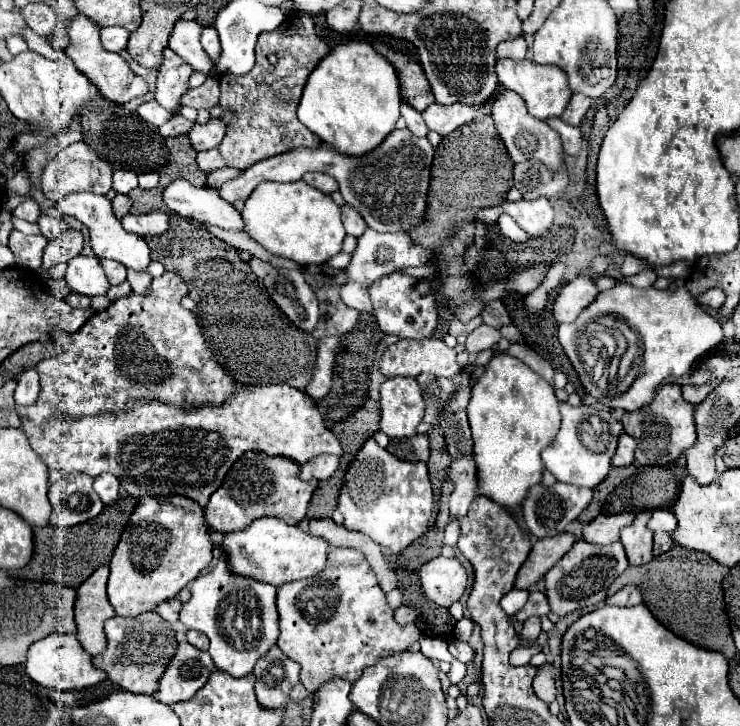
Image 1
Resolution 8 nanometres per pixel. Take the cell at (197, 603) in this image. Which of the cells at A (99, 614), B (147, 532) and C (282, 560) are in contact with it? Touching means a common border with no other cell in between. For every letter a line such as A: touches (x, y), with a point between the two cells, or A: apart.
A: apart
B: touches (199, 575)
C: touches (245, 576)

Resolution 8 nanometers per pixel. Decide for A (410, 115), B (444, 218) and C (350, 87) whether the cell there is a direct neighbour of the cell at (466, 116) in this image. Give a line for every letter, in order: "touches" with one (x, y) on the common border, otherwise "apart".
A: touches (425, 121)
B: touches (466, 123)
C: apart

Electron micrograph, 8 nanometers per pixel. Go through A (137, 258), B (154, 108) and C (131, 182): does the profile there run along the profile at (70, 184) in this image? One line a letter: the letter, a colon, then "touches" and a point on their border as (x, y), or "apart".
A: touches (81, 191)
B: apart
C: touches (112, 179)

